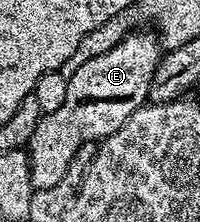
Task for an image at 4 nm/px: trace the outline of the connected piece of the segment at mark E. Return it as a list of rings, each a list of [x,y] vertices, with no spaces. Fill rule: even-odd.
[[[151,30],[129,33],[125,35],[114,49],[86,61],[68,79],[66,85],[66,101],[54,112],[45,114],[38,121],[38,129],[34,129],[34,137],[30,137],[28,160],[30,161],[30,181],[35,189],[50,189],[66,177],[66,169],[70,169],[70,161],[74,161],[74,153],[87,143],[99,144],[100,140],[110,137],[133,115],[139,107],[149,102],[148,90],[152,84],[152,74],[160,63],[162,44]]]

